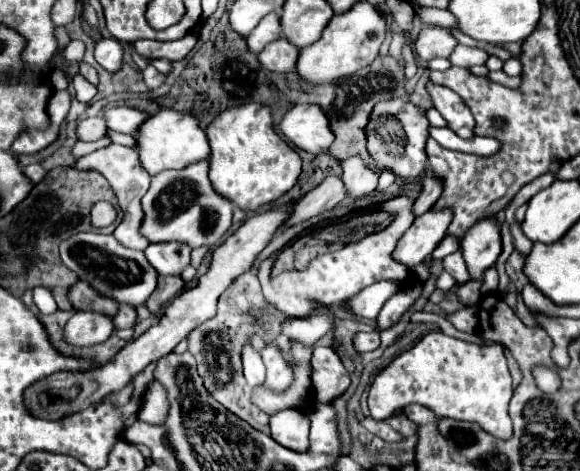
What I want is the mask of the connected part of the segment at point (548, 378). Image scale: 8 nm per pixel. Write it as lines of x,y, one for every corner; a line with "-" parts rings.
535,368
535,382
539,382
539,388
543,392
555,392
559,388
559,376
555,370
549,368

